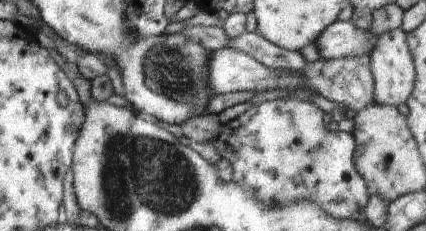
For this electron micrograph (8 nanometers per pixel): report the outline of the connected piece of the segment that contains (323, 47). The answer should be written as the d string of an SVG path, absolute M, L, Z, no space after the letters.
M337 20L321 32L315 42L321 59L339 60L371 54L375 48L375 38L369 29L357 28L353 21L341 22Z

